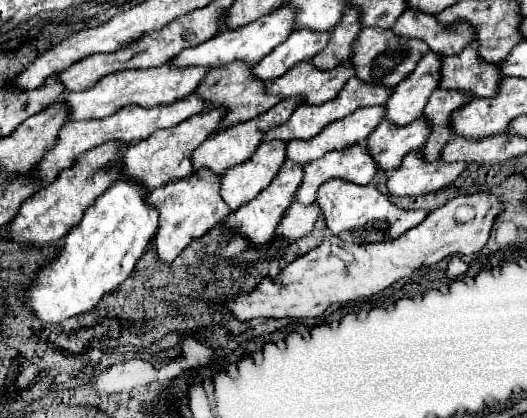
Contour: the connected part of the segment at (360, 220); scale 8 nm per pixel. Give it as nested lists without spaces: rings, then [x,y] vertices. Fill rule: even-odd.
[[[334,179],[334,181],[328,181],[324,185],[320,185],[318,189],[318,197],[316,197],[316,205],[320,207],[324,219],[326,219],[326,227],[334,233],[334,235],[340,235],[340,233],[352,233],[356,229],[364,229],[366,225],[372,225],[376,221],[384,221],[388,227],[386,227],[386,233],[382,231],[362,231],[360,235],[360,241],[362,243],[374,243],[374,241],[390,241],[390,239],[396,239],[400,237],[404,231],[412,229],[414,225],[418,225],[426,215],[428,211],[404,211],[404,209],[398,209],[390,203],[388,195],[380,193],[376,187],[368,187],[368,185],[354,185],[354,183],[348,183],[348,181],[340,181],[340,179]]]

